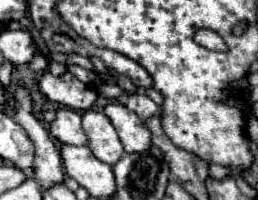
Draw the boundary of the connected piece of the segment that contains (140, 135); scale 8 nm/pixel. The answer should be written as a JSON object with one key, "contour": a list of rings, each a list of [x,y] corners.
{"contour":[[[110,103],[102,109],[102,113],[110,119],[110,123],[114,125],[124,151],[134,153],[134,151],[146,151],[152,143],[150,143],[150,131],[146,129],[144,123],[140,123],[138,115],[128,111],[122,103]]]}

